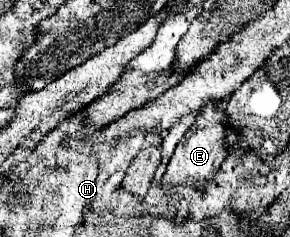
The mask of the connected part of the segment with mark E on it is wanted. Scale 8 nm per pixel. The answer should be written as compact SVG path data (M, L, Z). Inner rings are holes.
M212 102L196 116L194 126L178 142L174 156L168 162L168 170L160 182L160 188L170 192L178 186L192 184L198 192L202 192L204 186L208 186L208 182L212 182L212 178L216 176L222 160L228 156L224 148L224 132L226 132L226 114L218 110L216 102Z

